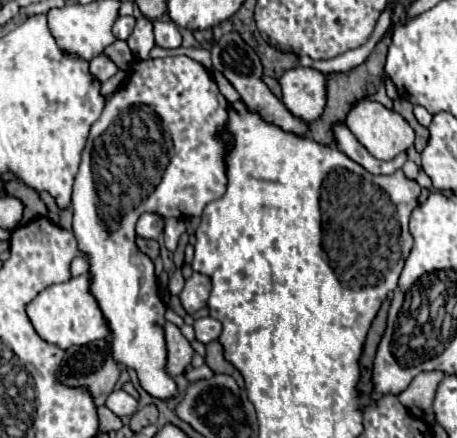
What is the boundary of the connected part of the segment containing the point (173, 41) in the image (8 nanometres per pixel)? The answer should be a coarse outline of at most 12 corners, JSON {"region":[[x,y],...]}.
{"region":[[154,21],[156,45],[176,49],[182,43],[178,27]]}

